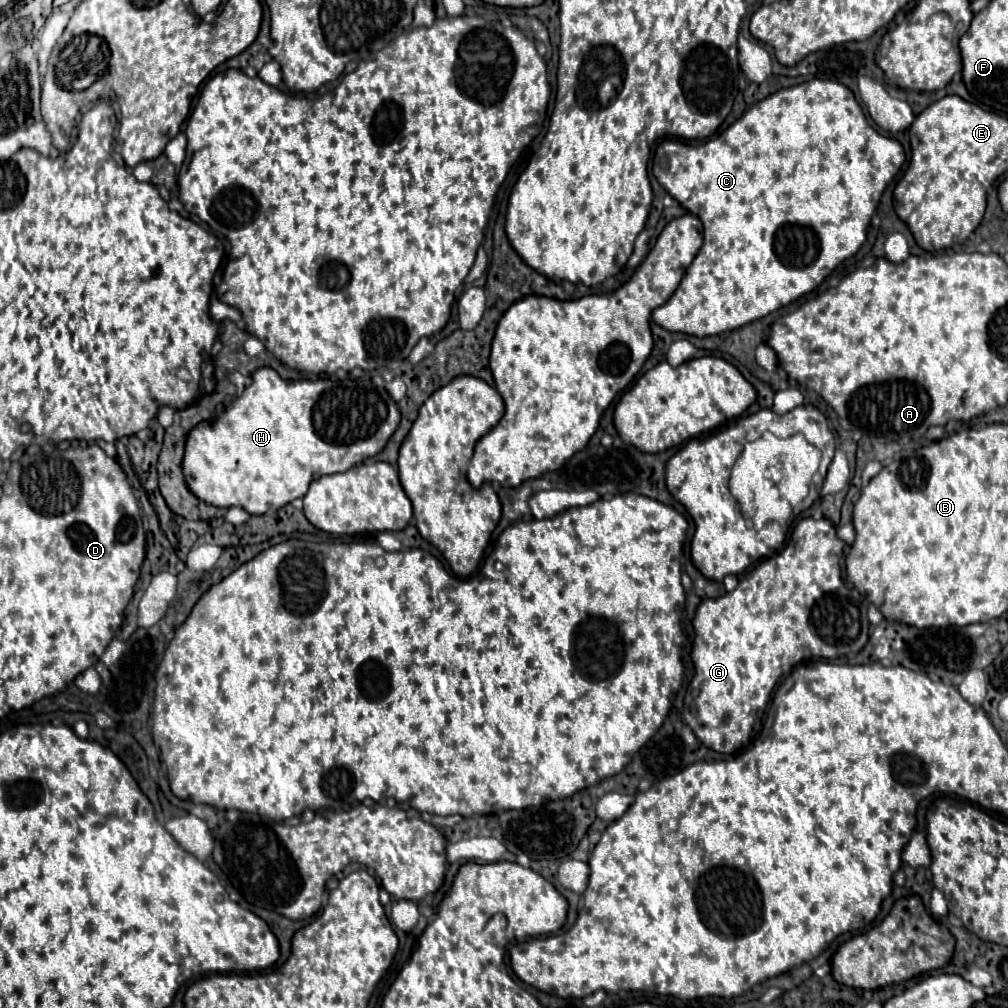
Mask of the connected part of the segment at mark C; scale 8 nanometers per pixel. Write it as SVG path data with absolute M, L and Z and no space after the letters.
M813 79L789 89L781 89L777 93L773 93L771 97L755 103L739 121L735 121L731 127L727 127L719 137L709 139L707 143L701 145L687 145L675 139L667 139L663 141L657 149L655 149L655 157L653 157L653 175L657 177L657 181L667 189L667 193L671 197L675 197L689 213L693 213L695 217L701 219L703 223L703 247L699 249L697 257L693 259L691 267L687 269L685 277L681 279L677 291L673 293L673 297L657 307L653 311L653 321L661 327L665 327L667 331L677 331L677 333L687 333L687 335L695 335L695 337L705 337L705 335L719 335L725 331L733 331L739 329L751 321L757 321L773 311L777 311L783 305L789 305L791 301L797 301L801 295L811 293L813 289L817 289L827 277L829 273L843 263L845 259L853 257L861 245L867 239L867 227L871 223L871 217L879 205L879 199L885 191L885 187L897 177L897 173L901 171L905 163L905 153L899 141L891 139L891 137L883 137L879 135L871 123L865 119L855 95L851 93L851 89L847 89L843 83L837 81L823 81L823 79Z

